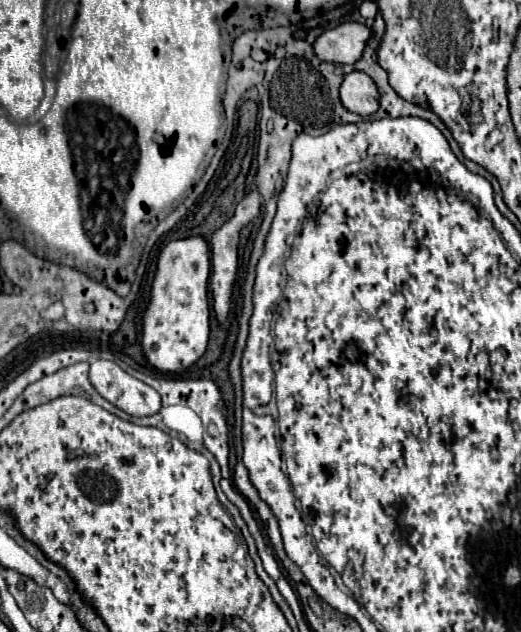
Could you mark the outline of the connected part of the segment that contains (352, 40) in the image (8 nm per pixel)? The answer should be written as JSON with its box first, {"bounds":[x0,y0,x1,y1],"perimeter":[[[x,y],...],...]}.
{"bounds":[313,22,371,64],"perimeter":[[[343,22],[325,30],[313,42],[313,52],[323,62],[355,64],[369,40],[371,30],[359,22]]]}

